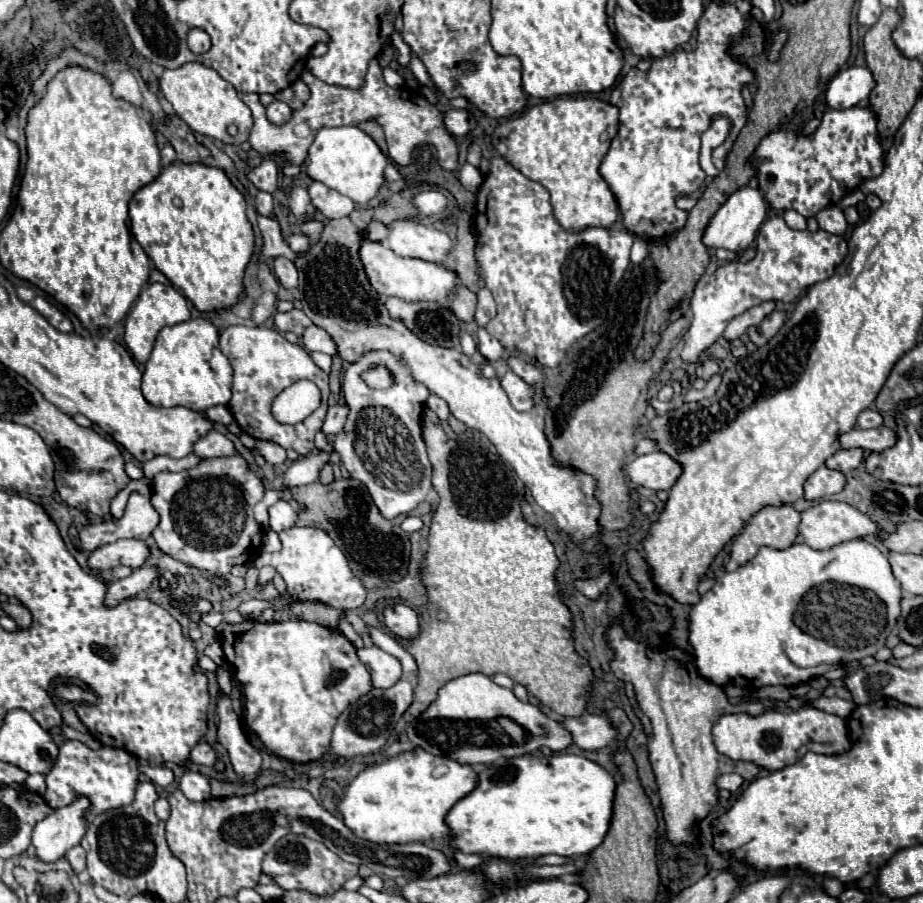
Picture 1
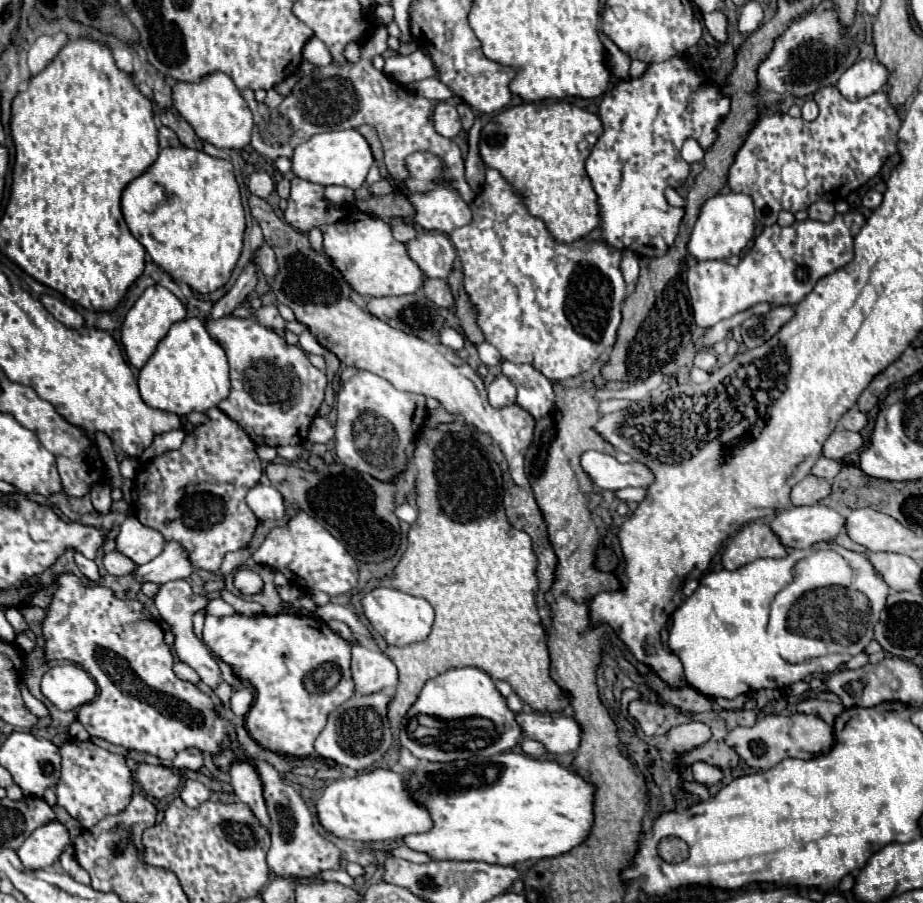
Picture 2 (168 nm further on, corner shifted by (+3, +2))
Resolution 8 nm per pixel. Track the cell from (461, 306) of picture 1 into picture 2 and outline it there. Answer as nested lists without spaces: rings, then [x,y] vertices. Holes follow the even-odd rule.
[[[425,278],[423,280],[423,292],[433,304],[437,304],[441,308],[453,308],[453,296],[449,294],[449,286],[445,280]]]

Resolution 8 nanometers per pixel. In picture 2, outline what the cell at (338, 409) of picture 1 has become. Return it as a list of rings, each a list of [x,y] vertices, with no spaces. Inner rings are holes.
[[[317,416],[317,418],[311,422],[307,440],[309,440],[311,444],[317,444],[317,442],[319,442],[319,444],[327,444],[327,442],[333,440],[333,436],[335,436],[335,428],[329,424],[329,420]]]

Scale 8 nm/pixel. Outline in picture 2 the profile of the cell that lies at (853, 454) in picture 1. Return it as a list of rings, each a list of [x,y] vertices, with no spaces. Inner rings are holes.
[[[819,458],[811,470],[813,476],[819,476],[819,478],[825,478],[825,480],[833,480],[841,470],[841,462],[833,462],[829,458]]]

